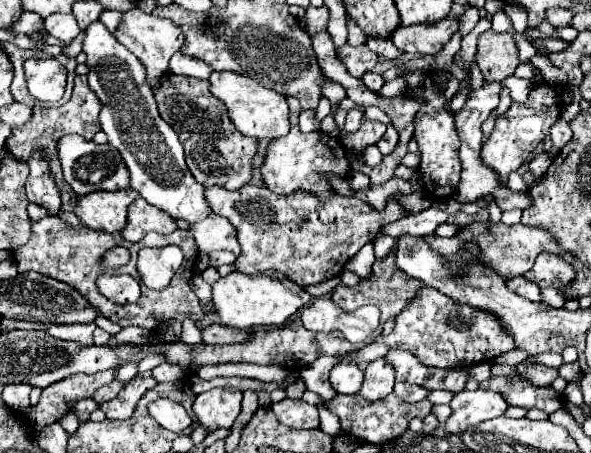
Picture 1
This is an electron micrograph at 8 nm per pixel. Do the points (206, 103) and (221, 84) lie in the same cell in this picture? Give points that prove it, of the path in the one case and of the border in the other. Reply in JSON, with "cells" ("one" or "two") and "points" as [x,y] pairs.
{"cells":"two","points":[[209,80],[209,91],[221,103],[224,103],[225,111],[227,111],[232,124],[246,136],[259,140]]}

